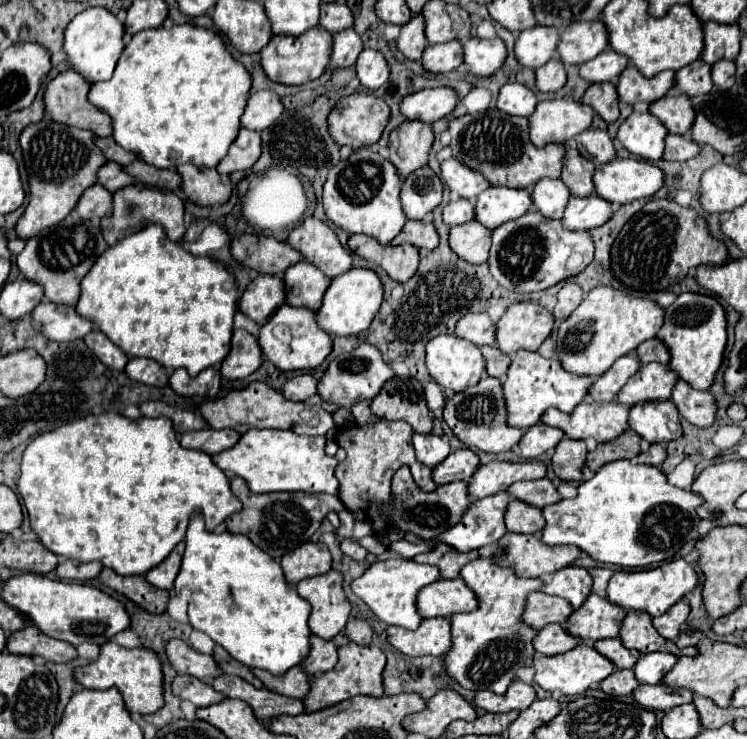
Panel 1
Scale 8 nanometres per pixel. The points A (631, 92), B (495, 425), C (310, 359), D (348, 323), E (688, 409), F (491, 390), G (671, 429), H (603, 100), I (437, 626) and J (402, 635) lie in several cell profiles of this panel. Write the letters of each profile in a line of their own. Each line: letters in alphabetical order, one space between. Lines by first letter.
A
B F
C
D
E
G
H
I J

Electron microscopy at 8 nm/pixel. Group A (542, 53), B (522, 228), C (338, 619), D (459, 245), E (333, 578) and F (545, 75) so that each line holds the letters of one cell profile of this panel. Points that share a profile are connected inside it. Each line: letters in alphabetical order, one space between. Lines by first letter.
A
B
C E
D
F

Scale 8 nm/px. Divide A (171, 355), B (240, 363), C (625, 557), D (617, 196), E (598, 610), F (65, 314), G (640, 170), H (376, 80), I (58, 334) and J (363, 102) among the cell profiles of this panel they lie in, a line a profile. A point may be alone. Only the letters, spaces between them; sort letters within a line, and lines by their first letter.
A
B
C
D G
E
F I
H
J

